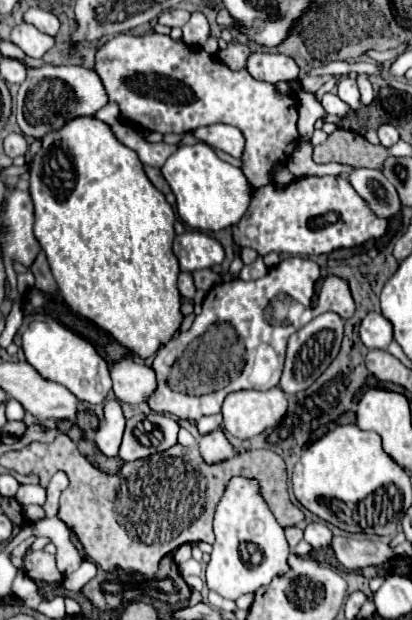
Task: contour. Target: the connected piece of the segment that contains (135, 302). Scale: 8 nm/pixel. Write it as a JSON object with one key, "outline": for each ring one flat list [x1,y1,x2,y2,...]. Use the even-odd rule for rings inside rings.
{"outline":[[86,115,86,117,78,117,78,119,70,119,64,123,64,127,60,127,58,131,44,135,42,137,42,147,40,151,34,155,32,165,30,165,30,197,34,201,34,215,36,215,36,223,34,223,34,235,40,241,52,275,60,287,60,293,64,297,64,301,82,317,94,321,98,327,102,327,104,331,108,331,114,339,118,339,122,345,126,345,130,351,138,353,140,357,150,357,154,355,164,341,168,341,180,327,182,323,182,313,180,313,180,295,178,295,178,287,176,287,176,279,180,273,178,267,178,259,172,253,172,241,174,241,174,209,170,207,170,203,164,199,164,195,150,183,150,179,146,177,142,163,136,155,134,149,126,147,124,143,120,143,116,139,116,135,112,133,112,127,100,119,96,119,94,115]]}

